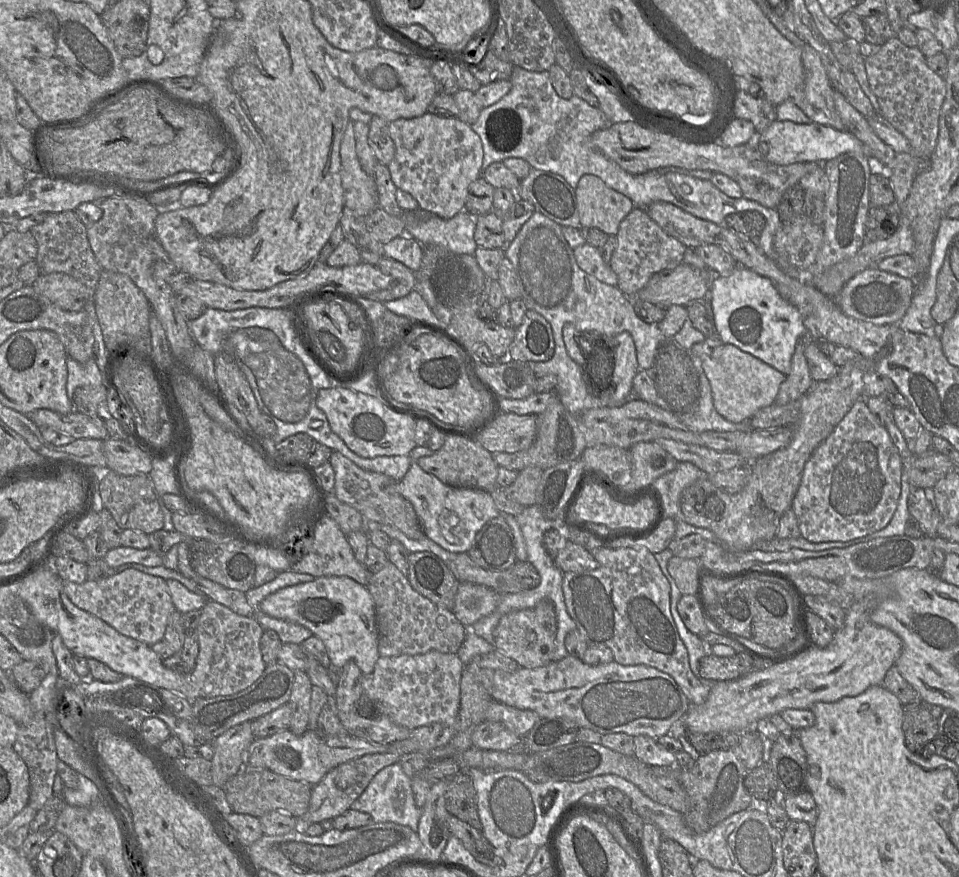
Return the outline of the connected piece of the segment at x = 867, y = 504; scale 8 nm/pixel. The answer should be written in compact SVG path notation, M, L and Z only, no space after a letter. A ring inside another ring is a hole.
M866 399L858 400L805 464L792 502L801 536L813 543L846 542L885 528L897 508L901 482L902 458L897 448L887 429L870 412Z

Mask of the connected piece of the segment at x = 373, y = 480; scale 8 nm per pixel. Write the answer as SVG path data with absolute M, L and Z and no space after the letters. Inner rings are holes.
M332 451L329 463L335 472L334 495L340 501L354 507L369 522L395 527L410 539L419 540L425 536L413 505L399 494L386 492L386 487L394 480L384 474L359 468L338 451Z

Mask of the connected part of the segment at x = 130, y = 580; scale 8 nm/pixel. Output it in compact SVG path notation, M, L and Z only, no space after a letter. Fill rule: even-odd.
M130 568L107 578L83 583L63 581L63 589L78 608L100 618L119 633L151 646L164 637L170 614L175 610L166 581Z

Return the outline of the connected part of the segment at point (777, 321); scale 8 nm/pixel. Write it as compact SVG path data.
M740 265L728 274L713 274L711 292L714 323L723 343L738 347L787 376L797 343L805 335L799 310L781 297L769 278Z

